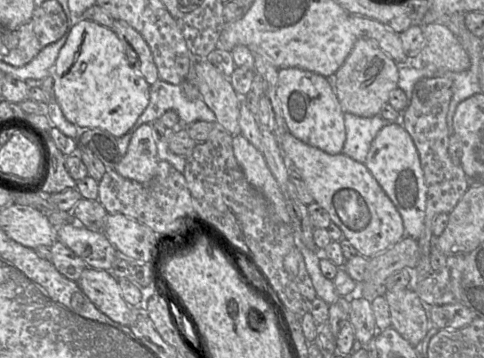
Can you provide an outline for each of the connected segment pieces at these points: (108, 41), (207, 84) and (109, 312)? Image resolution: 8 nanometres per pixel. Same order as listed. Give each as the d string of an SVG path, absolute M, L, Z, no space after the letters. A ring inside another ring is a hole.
M80 19L60 50L54 66L54 98L65 118L79 129L102 129L115 138L124 136L136 123L150 101L150 85L128 61L123 43L110 28Z
M207 58L195 59L194 72L201 99L214 112L217 123L232 136L241 134L241 97L234 90L229 78L223 76Z
M87 267L76 282L98 310L114 322L130 326L132 306L124 300L118 279L110 271Z

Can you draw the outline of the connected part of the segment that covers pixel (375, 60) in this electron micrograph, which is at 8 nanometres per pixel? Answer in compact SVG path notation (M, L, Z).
M359 37L350 53L335 73L335 94L343 112L360 117L378 115L389 100L390 92L397 88L398 64L373 39Z

